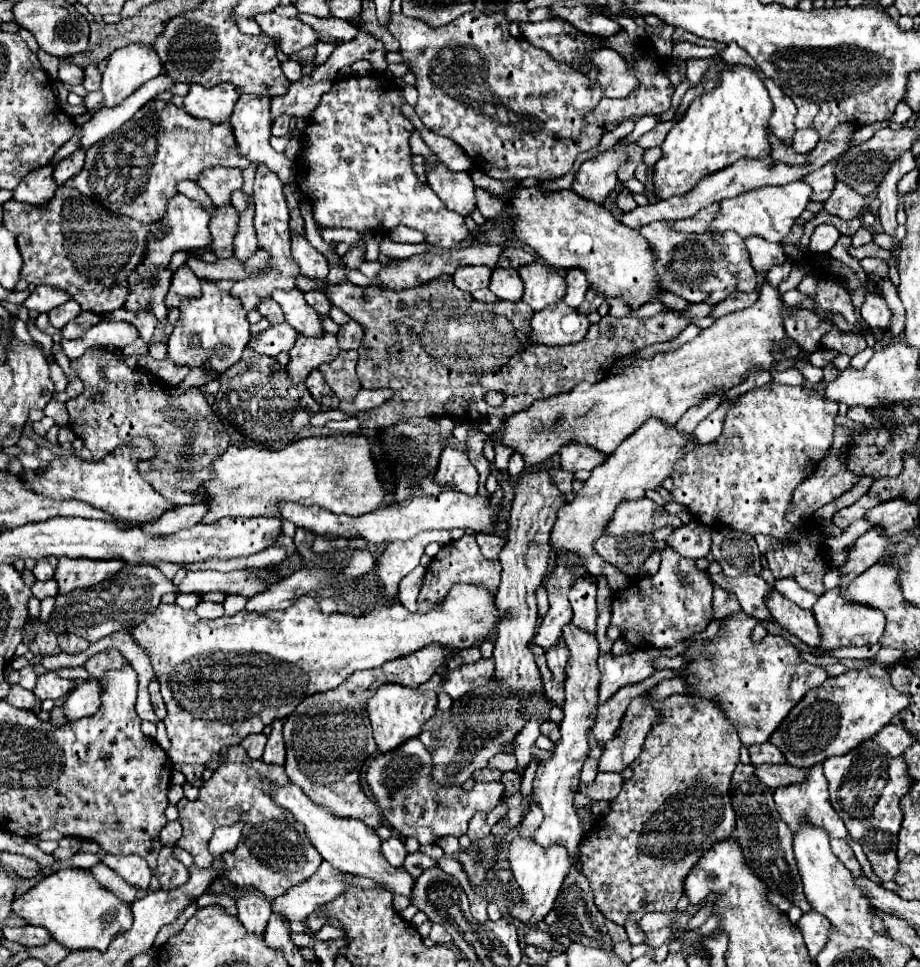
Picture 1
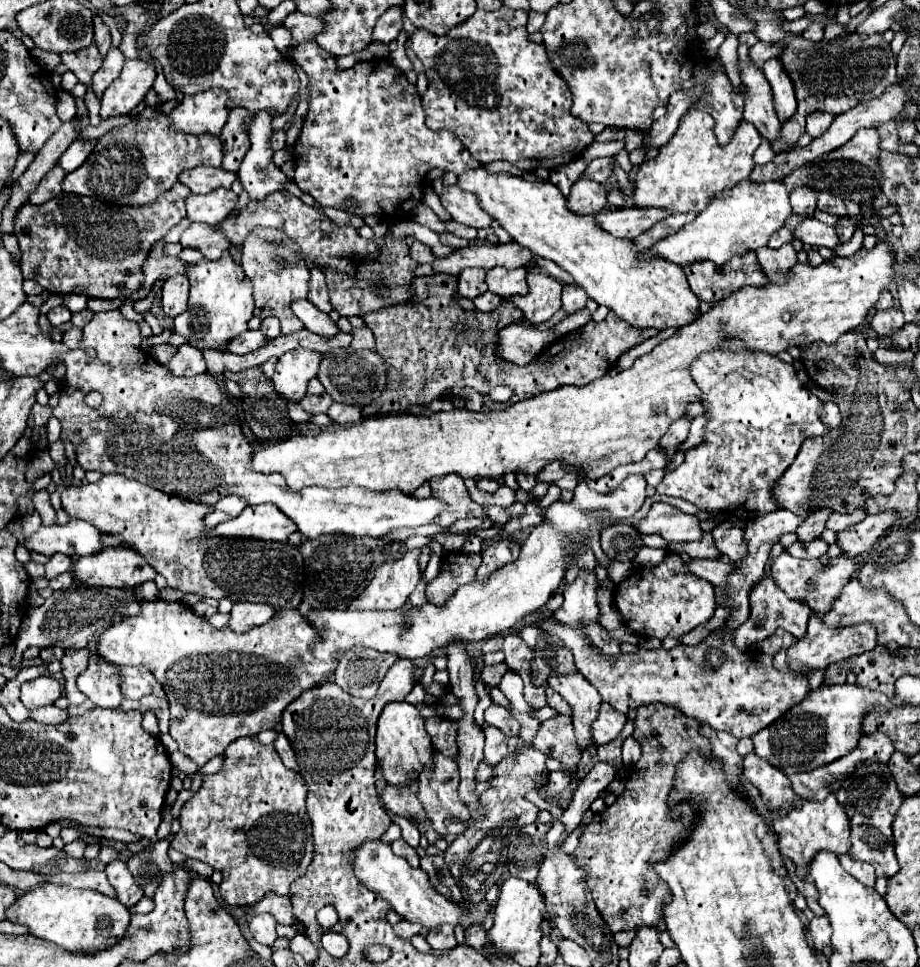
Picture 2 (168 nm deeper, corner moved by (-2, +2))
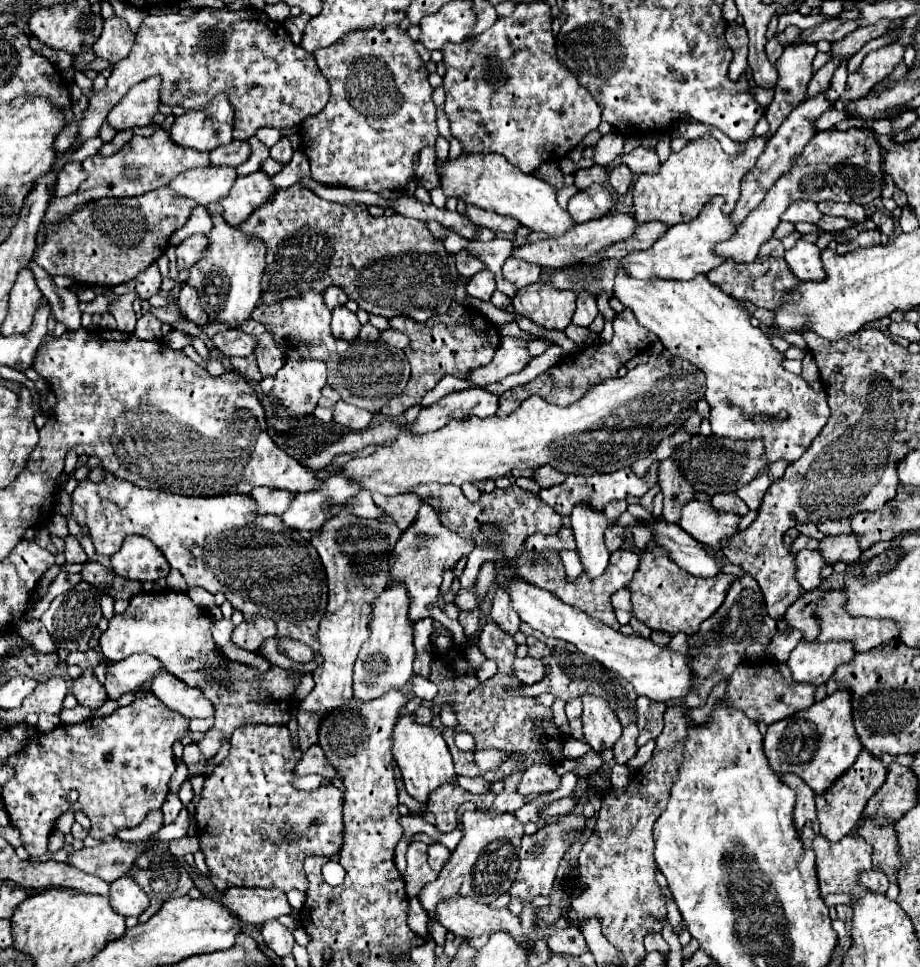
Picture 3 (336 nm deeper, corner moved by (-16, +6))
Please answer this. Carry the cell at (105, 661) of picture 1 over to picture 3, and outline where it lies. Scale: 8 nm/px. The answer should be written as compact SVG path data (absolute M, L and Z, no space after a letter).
M158 673L152 683L150 691L172 711L184 717L212 717L212 703L202 695L200 689L192 689L184 685L180 679L172 677L170 673Z

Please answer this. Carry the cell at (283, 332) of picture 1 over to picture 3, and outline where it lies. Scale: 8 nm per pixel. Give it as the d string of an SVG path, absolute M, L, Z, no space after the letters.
M226 329L226 331L218 333L212 341L228 357L248 357L258 347L256 335L244 333L240 329Z

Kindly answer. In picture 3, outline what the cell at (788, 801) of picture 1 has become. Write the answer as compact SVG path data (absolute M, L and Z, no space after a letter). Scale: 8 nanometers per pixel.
M810 824L804 826L800 834L804 843L811 843L812 849L816 851L816 875L818 875L818 885L822 895L826 893L844 893L850 889L850 885L856 885L860 869L870 869L870 855L872 855L872 847L862 839L862 837L852 837L846 835L840 841L828 841L824 835L816 835L811 829Z

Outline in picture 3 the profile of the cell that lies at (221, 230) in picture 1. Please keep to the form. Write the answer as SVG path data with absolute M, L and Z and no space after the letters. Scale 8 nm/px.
M202 233L184 239L184 241L176 247L178 267L182 267L182 269L192 267L196 261L200 261L202 251L206 251L206 247L208 247L208 237L202 235Z

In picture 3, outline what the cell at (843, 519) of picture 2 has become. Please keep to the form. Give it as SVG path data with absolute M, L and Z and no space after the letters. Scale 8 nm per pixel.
M844 517L844 519L838 519L838 521L824 521L818 525L818 529L824 533L824 535L840 535L840 533L852 533L852 517Z

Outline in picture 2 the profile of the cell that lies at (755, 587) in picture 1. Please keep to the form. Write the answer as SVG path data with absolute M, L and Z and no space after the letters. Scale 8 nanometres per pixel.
M690 559L686 565L692 575L710 581L716 587L726 587L726 579L732 573L732 565L724 563L722 559Z

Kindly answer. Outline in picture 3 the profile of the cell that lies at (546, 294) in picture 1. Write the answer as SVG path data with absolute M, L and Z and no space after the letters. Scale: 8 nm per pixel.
M538 281L528 289L520 289L514 299L512 307L520 317L528 317L534 323L546 329L560 329L564 331L576 309L576 293L570 289L556 289L550 283Z

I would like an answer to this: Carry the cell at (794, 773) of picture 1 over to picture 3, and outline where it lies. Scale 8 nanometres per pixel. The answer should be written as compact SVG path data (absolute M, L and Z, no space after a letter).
M864 749L860 753L860 757L856 759L856 763L852 765L852 769L844 771L832 783L832 787L828 787L824 793L816 795L820 833L824 837L828 837L830 841L838 841L840 837L848 835L852 831L852 827L856 825L856 821L860 819L860 815L862 815L868 799L872 797L872 793L876 793L884 785L886 775L888 775L888 767L876 755L872 755L868 749Z

